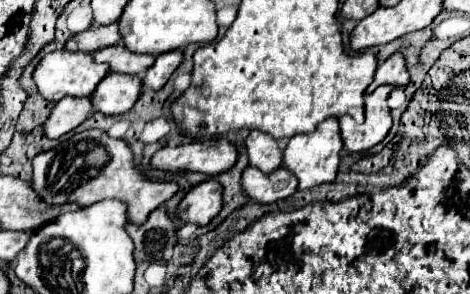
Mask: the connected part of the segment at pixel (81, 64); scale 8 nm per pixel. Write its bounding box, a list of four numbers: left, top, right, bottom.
[32,51,108,101]

